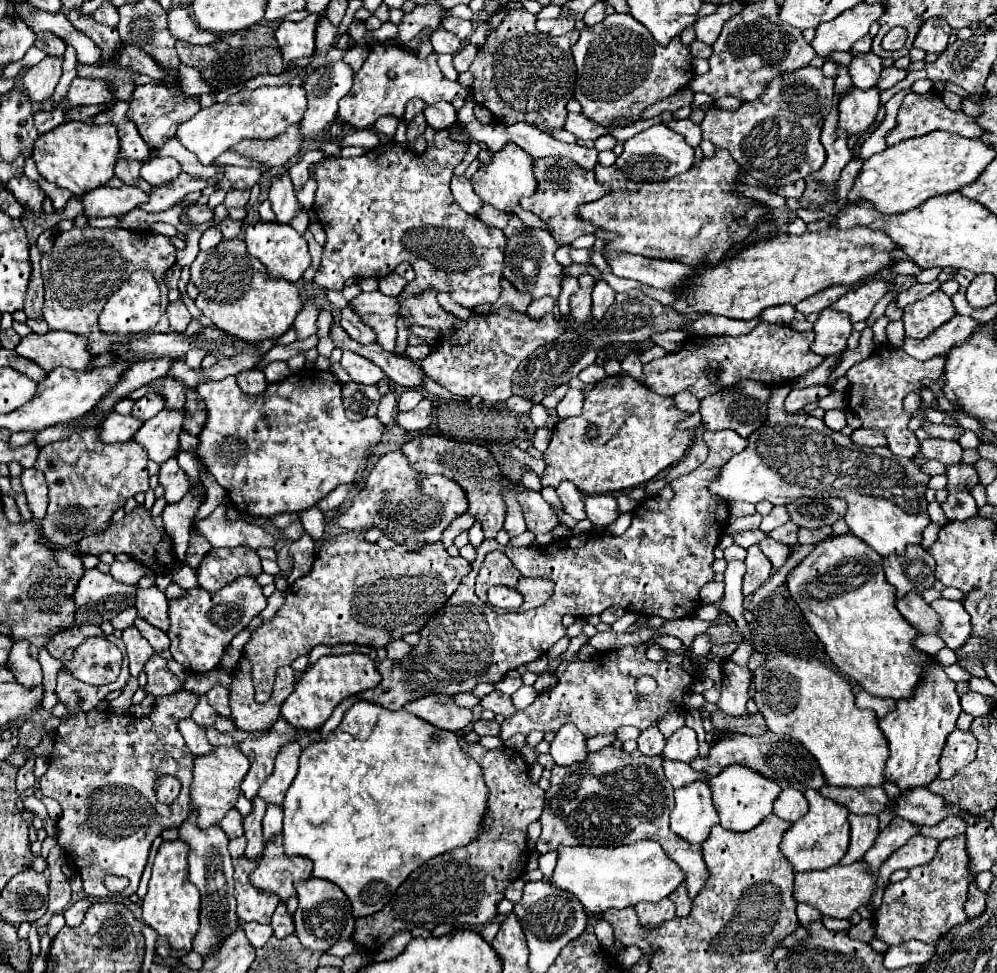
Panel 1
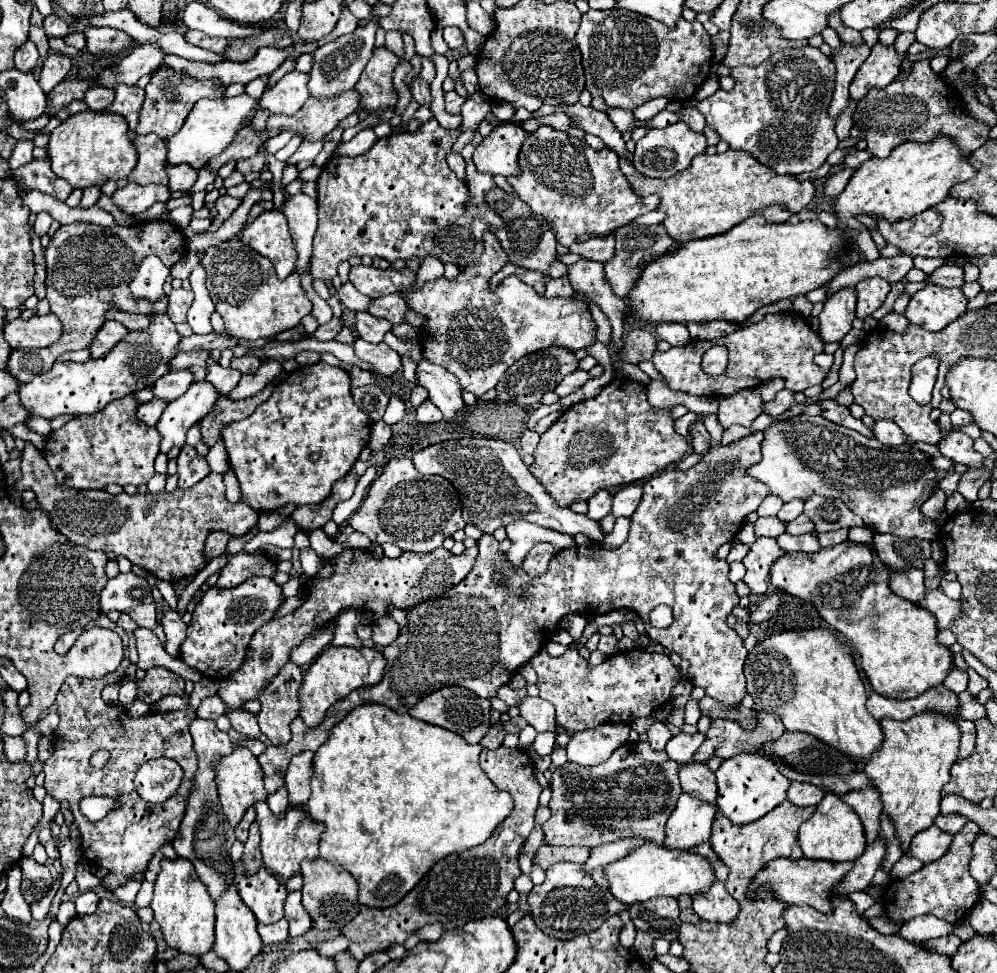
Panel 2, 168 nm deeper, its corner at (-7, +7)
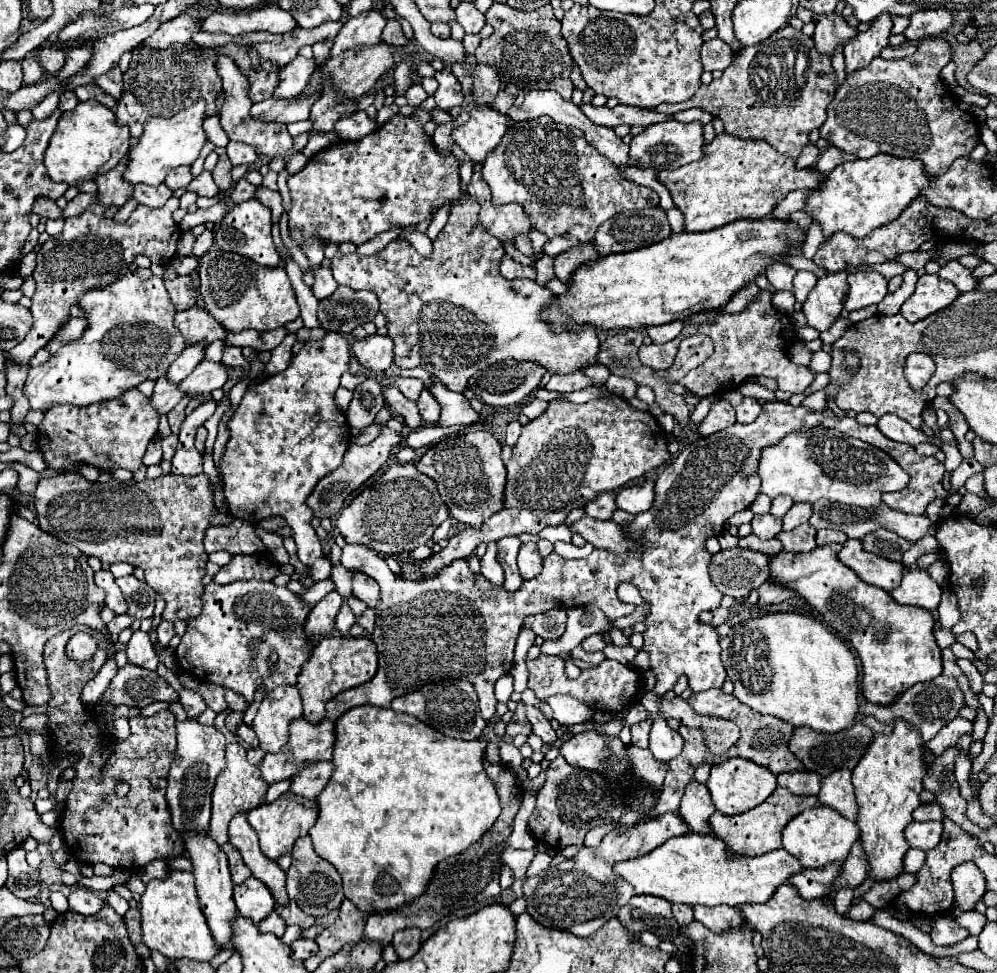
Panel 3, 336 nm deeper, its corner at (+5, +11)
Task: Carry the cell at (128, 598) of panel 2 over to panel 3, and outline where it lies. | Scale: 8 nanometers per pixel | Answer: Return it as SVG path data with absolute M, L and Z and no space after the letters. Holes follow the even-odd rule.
M132 574L124 576L124 578L116 578L116 584L124 592L124 600L130 606L136 606L136 612L130 614L130 616L136 616L136 620L152 618L152 614L154 614L154 602L156 602L156 592L148 584L140 582Z

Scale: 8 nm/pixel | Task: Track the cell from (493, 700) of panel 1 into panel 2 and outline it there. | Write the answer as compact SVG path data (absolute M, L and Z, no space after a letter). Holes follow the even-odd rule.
M526 696L520 706L520 716L526 718L526 722L530 726L536 728L536 732L554 732L556 728L556 722L554 722L554 706L550 702L546 702L544 698L532 698L532 696Z

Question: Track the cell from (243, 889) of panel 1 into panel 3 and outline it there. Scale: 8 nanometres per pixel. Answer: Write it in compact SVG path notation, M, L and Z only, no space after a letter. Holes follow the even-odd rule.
M254 876L234 886L234 902L238 912L242 916L250 916L254 924L260 924L270 910L274 910L274 898L270 896L270 890Z

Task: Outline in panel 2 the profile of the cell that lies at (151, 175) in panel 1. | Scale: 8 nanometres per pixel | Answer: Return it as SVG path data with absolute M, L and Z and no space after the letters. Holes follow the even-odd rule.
M164 164L164 172L168 174L170 178L170 190L180 190L180 192L188 192L188 188L196 182L198 178L198 172L194 168L190 168L188 164Z

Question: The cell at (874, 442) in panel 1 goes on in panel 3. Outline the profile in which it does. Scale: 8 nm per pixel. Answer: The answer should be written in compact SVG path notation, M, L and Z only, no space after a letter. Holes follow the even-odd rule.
M886 414L886 416L882 416L876 426L878 426L880 432L886 434L890 440L904 442L904 444L910 444L910 446L934 444L934 446L942 448L942 440L940 440L938 436L928 436L926 432L910 426L906 420L898 418L896 414Z

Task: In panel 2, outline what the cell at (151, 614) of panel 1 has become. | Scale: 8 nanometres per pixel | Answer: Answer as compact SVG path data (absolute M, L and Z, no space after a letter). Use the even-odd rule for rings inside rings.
M162 600L162 628L166 632L166 652L172 656L172 658L179 657L179 648L182 644L182 640L186 638L186 624L182 620L182 616L172 610L164 600Z

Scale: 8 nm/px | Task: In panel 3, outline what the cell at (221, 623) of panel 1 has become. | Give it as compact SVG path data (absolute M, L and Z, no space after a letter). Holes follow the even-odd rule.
M210 582L204 588L204 610L198 620L190 620L186 634L176 648L178 666L202 682L212 682L222 688L238 692L248 704L260 688L264 694L276 686L296 684L302 664L310 658L314 644L306 636L304 624L312 610L308 602L290 592L288 588L272 582L234 582L220 586ZM252 642L258 642L252 650ZM276 652L278 664L274 672L268 668L268 656Z

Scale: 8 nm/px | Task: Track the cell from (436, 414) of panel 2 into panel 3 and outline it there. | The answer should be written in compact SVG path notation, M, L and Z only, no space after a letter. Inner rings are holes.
M422 390L420 398L418 398L418 408L420 408L420 416L424 422L436 424L440 418L440 404L434 400L434 396L428 390Z

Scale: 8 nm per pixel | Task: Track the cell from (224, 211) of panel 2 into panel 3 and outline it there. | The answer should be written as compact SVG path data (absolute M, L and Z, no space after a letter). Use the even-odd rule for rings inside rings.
M242 178L240 182L236 182L236 186L232 188L230 192L230 202L242 202L242 200L248 200L248 198L254 198L256 196L256 186L252 186L246 178Z

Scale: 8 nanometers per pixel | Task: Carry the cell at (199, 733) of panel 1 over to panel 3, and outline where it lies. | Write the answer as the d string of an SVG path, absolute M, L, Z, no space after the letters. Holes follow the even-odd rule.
M196 720L176 722L176 740L178 746L166 778L168 780L166 798L172 814L172 824L180 834L188 830L206 832L210 824L210 796L212 796L214 780L226 768L226 760L224 760L226 740L224 734L218 732L214 726L204 726Z

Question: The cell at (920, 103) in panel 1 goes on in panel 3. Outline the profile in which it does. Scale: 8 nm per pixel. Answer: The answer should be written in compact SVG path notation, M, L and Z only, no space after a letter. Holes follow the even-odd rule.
M938 36L922 40L916 52L908 58L898 60L876 58L866 68L850 72L846 80L838 86L834 100L828 104L828 120L820 128L820 138L862 160L872 158L880 152L898 158L914 158L924 164L928 176L932 178L942 176L956 158L968 156L980 142L976 122L972 118L966 118L966 114L958 110L950 90L940 80L940 70L950 60L952 60L952 48L944 38Z

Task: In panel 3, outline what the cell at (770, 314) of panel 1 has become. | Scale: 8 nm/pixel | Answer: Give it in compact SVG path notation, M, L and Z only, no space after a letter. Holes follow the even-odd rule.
M798 272L798 274L794 276L794 296L796 296L798 302L804 302L804 300L806 300L806 296L808 296L808 292L814 288L816 280L818 280L818 278L816 278L812 272Z

